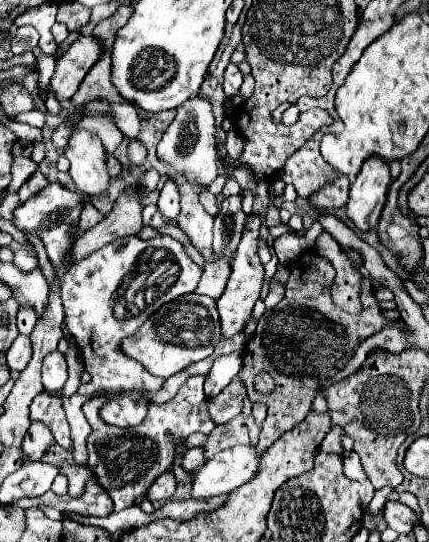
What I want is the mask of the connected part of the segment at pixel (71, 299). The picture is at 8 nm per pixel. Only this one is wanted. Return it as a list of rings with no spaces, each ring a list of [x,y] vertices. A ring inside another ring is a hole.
[[[169,235],[149,241],[121,237],[71,265],[61,283],[65,325],[77,351],[91,375],[89,383],[79,385],[79,395],[107,397],[99,415],[105,423],[117,427],[133,427],[141,423],[153,403],[147,395],[163,387],[163,379],[151,375],[121,351],[121,339],[133,335],[149,315],[179,295],[193,293],[201,277],[201,269],[187,257],[183,245]]]

